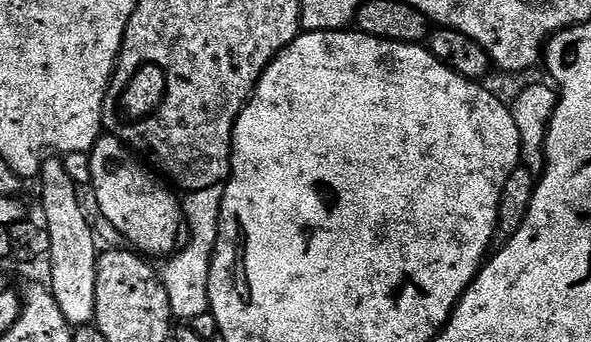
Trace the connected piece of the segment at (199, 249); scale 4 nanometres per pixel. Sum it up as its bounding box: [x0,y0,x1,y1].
[161,185,224,321]

